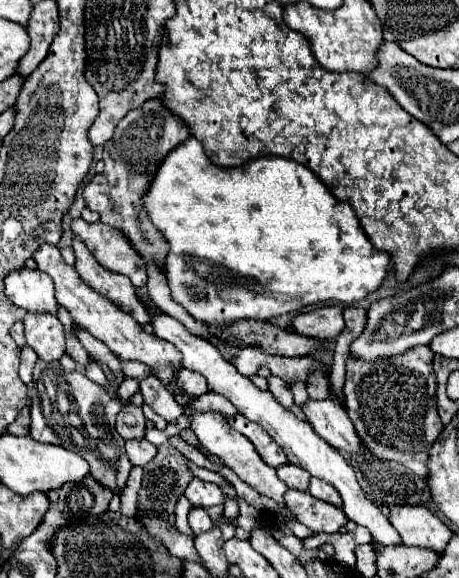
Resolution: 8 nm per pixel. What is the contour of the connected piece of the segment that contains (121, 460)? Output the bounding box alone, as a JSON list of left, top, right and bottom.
[28,367,132,493]

